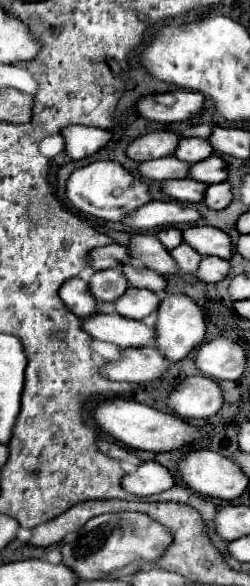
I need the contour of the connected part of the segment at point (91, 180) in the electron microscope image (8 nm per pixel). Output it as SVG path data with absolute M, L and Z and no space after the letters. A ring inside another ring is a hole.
M104 160L92 162L88 166L74 170L66 182L66 198L80 212L86 212L86 214L92 214L92 216L98 216L104 220L112 220L112 222L124 220L126 214L130 214L138 206L150 202L148 186L144 182L134 178L118 162L104 162Z

